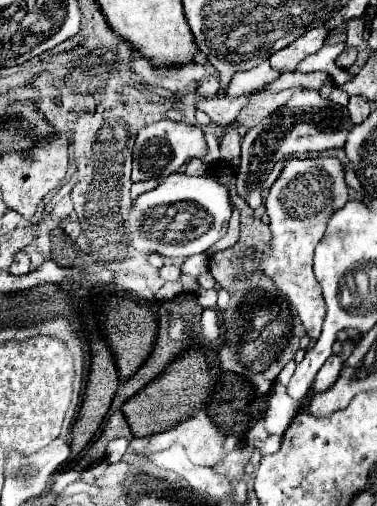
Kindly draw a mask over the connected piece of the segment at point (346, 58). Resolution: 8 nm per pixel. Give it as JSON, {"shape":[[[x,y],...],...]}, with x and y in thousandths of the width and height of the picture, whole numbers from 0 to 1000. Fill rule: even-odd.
{"shape":[[[934,91],[912,95],[912,103],[891,115],[891,130],[897,130],[897,134],[907,134],[907,138],[928,134],[928,130],[944,123],[944,107],[950,107],[950,99],[944,99],[944,95],[934,95]]]}

